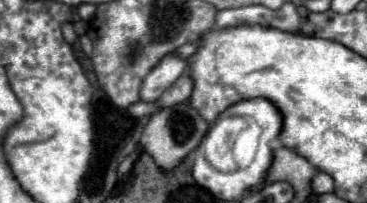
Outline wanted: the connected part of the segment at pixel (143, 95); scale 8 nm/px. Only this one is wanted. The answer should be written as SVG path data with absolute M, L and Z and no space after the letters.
M166 55L142 81L140 85L140 101L152 103L170 87L184 71L188 69L188 61L176 57L176 55Z

